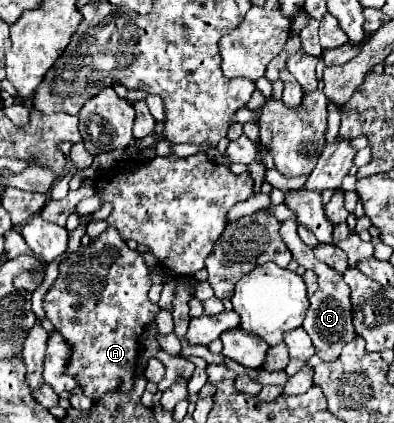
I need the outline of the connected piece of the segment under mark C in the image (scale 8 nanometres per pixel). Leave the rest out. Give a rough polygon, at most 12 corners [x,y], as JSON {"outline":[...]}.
{"outline":[[294,220],[280,236],[318,276],[302,328],[324,362],[356,338],[342,274],[316,260]]}

